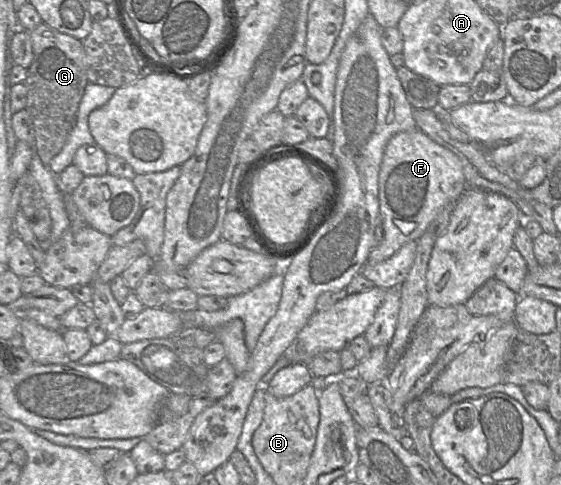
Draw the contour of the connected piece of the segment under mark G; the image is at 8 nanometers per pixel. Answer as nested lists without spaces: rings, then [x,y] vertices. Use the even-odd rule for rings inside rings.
[[[43,22],[28,32],[34,59],[23,82],[28,90],[26,109],[34,124],[35,151],[43,164],[48,166],[51,159],[60,153],[76,124],[79,105],[89,83],[86,57],[82,41],[62,34]]]

